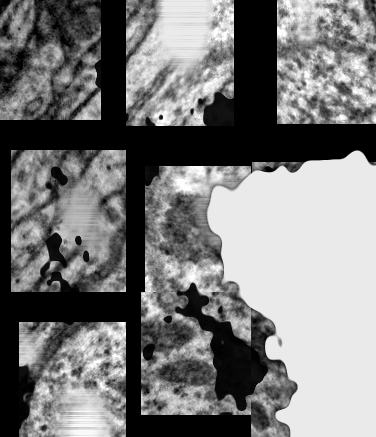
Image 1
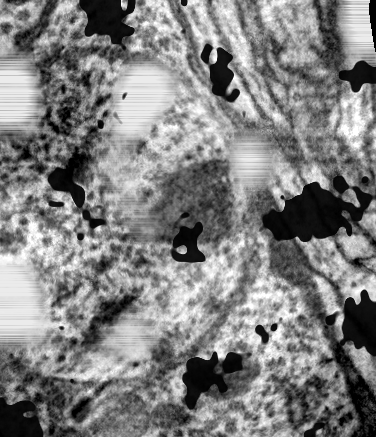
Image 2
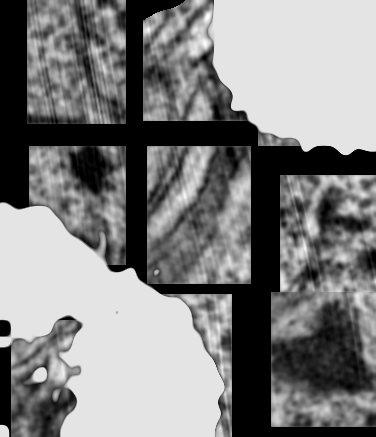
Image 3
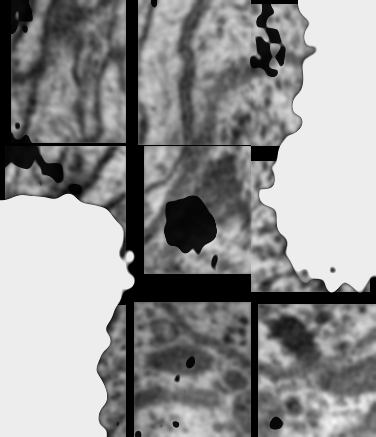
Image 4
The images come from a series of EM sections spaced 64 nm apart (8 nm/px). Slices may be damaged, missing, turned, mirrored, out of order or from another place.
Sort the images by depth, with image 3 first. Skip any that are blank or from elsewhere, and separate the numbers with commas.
3, 2, 1, 4

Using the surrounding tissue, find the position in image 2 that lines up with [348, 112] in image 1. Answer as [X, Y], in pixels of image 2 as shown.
[72, 125]

